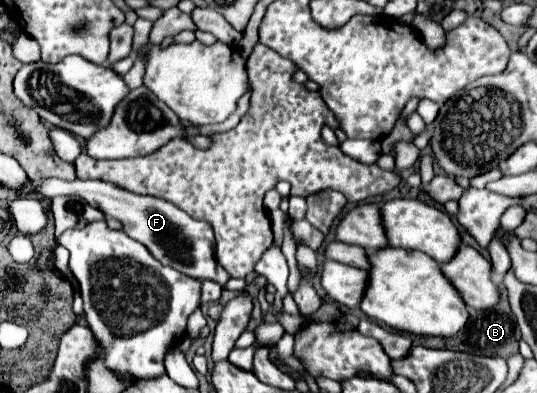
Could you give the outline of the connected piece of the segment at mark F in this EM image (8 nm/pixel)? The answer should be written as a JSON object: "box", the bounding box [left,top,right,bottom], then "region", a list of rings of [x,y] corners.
{"box":[17,178,229,284],"region":[[[45,178],[41,184],[33,184],[33,180],[25,180],[21,188],[17,188],[19,194],[35,194],[41,198],[57,198],[57,196],[81,196],[91,204],[93,208],[99,208],[107,216],[117,218],[123,224],[123,230],[133,240],[147,246],[147,250],[165,266],[171,266],[179,272],[185,272],[191,278],[197,280],[215,280],[217,284],[225,284],[229,280],[229,274],[217,264],[215,260],[215,238],[213,230],[207,222],[191,218],[187,212],[179,210],[167,200],[157,200],[151,196],[137,196],[131,194],[119,186],[113,186],[109,182],[101,180],[57,180],[57,178]]]}

